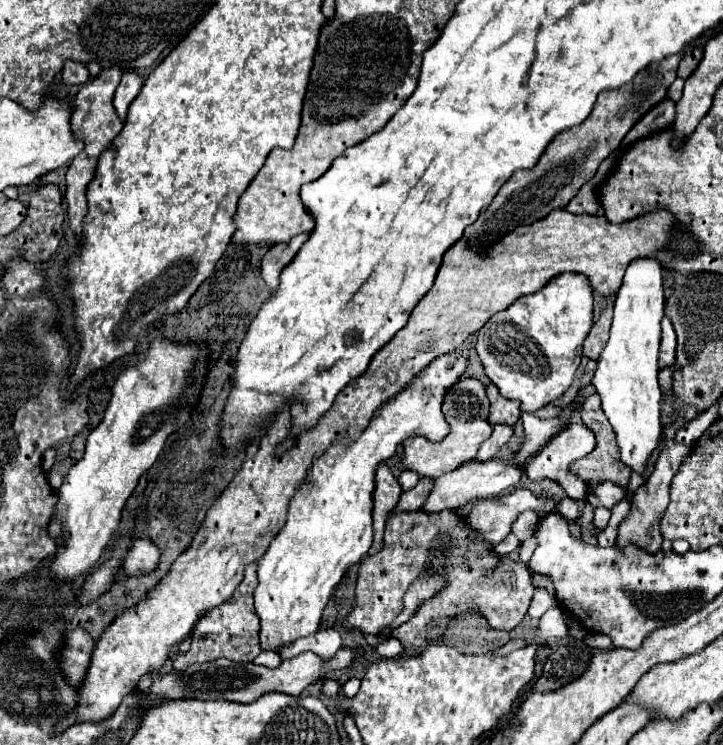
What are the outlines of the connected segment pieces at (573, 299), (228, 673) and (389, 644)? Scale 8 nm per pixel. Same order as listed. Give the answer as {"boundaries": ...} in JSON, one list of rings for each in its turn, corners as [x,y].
{"boundaries":[[[[562,273],[540,291],[520,297],[518,303],[494,315],[478,331],[476,351],[484,371],[506,399],[518,399],[522,411],[534,413],[572,385],[582,343],[592,329],[592,301],[592,287],[586,277]]],[[[340,647],[338,653],[330,661],[322,661],[316,653],[300,653],[294,659],[282,661],[280,667],[268,669],[260,667],[254,663],[234,663],[228,659],[216,659],[208,663],[194,663],[186,667],[184,671],[170,671],[166,675],[160,675],[158,679],[152,681],[152,685],[146,691],[146,695],[156,697],[156,699],[224,699],[224,701],[234,701],[234,703],[252,703],[264,693],[270,691],[280,691],[288,695],[300,695],[310,683],[322,679],[326,673],[344,669],[348,667],[362,647]]],[[[368,635],[366,637],[366,643],[372,643],[374,645],[374,649],[376,649],[376,653],[380,655],[380,657],[398,657],[398,655],[402,655],[402,651],[404,651],[404,645],[398,641],[398,639],[386,639],[386,641],[378,641],[376,639],[376,635]]]]}

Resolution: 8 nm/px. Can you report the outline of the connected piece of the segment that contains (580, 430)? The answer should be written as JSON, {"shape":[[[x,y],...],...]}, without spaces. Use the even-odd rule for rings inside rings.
{"shape":[[[568,425],[562,433],[558,433],[554,439],[550,439],[544,449],[528,461],[526,465],[526,475],[532,481],[540,481],[540,479],[548,479],[548,481],[556,481],[568,497],[572,499],[584,499],[586,497],[586,483],[572,471],[572,463],[582,459],[586,453],[590,453],[596,447],[596,437],[594,433],[586,427],[586,425]]]}

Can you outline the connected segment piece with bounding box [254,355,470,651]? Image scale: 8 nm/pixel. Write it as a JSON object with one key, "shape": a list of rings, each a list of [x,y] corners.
{"shape":[[[462,355],[436,357],[402,393],[398,393],[392,401],[380,407],[380,411],[372,417],[360,437],[350,439],[348,435],[342,435],[342,439],[336,439],[336,443],[314,461],[308,479],[296,489],[290,501],[286,525],[280,529],[278,537],[272,541],[270,549],[258,563],[258,587],[254,591],[254,605],[256,613],[260,615],[262,651],[276,649],[282,643],[316,633],[332,589],[340,583],[340,579],[352,565],[362,561],[362,557],[372,545],[372,493],[376,469],[390,457],[394,457],[408,437],[426,437],[428,441],[438,443],[450,433],[450,425],[446,423],[442,413],[444,395],[460,381],[468,365],[470,359]]]}

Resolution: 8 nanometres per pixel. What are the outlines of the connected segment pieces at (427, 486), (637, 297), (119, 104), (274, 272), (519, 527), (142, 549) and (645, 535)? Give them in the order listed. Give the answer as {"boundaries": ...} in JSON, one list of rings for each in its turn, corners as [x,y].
{"boundaries":[[[[422,477],[420,483],[414,489],[402,493],[400,503],[398,503],[398,507],[396,507],[394,513],[398,513],[398,511],[420,511],[422,503],[426,503],[426,495],[430,491],[432,491],[432,479]]],[[[634,259],[614,301],[610,341],[606,343],[592,385],[602,399],[602,409],[616,433],[622,463],[644,475],[650,455],[662,441],[662,389],[658,383],[660,321],[664,317],[662,267],[656,259]]],[[[124,73],[122,75],[122,81],[120,81],[116,95],[114,95],[114,109],[116,109],[118,117],[122,119],[122,123],[126,121],[128,107],[136,99],[136,95],[140,93],[142,85],[144,85],[144,81],[136,73]]],[[[302,233],[302,235],[296,235],[294,239],[290,239],[290,243],[282,245],[282,243],[276,243],[262,259],[262,277],[266,281],[266,285],[276,291],[278,283],[280,283],[280,273],[282,269],[294,259],[294,255],[300,251],[302,243],[310,237],[310,233]]],[[[524,511],[512,525],[512,533],[520,539],[520,541],[526,541],[528,537],[532,537],[534,529],[536,529],[536,523],[538,523],[538,515],[534,511]]],[[[136,539],[124,559],[124,569],[128,575],[146,575],[160,563],[158,547],[148,539]]],[[[676,415],[674,421],[670,423],[670,429],[664,431],[664,443],[666,447],[662,449],[662,453],[658,455],[658,461],[654,465],[654,471],[652,475],[648,477],[648,481],[644,483],[644,487],[638,487],[636,493],[632,495],[632,501],[630,501],[630,513],[626,515],[626,519],[620,523],[618,529],[618,541],[616,541],[616,547],[624,547],[628,543],[636,543],[638,547],[650,551],[650,553],[656,553],[662,545],[662,533],[660,533],[660,519],[668,507],[668,499],[670,499],[670,481],[674,479],[674,475],[678,473],[678,467],[682,465],[682,459],[686,459],[686,455],[690,455],[690,447],[682,445],[682,443],[676,443],[674,441],[674,435],[686,425],[686,421]]]]}

